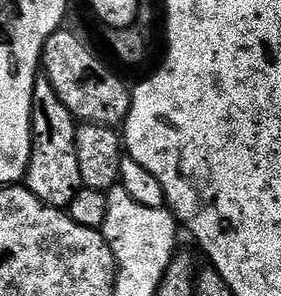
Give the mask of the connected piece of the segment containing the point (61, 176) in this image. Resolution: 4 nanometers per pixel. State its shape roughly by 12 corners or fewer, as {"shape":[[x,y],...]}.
{"shape":[[46,76],[31,92],[25,185],[66,207],[80,185],[76,123]]}

